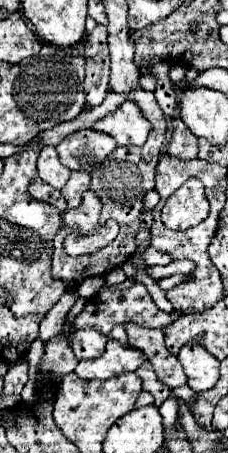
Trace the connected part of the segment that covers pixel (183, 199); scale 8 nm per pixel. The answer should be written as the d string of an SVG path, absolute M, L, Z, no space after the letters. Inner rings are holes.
M191 177L171 195L161 213L163 223L169 229L185 231L199 225L209 215L209 201L205 197L205 187L199 179Z

